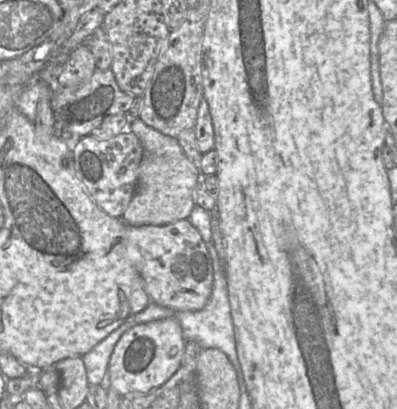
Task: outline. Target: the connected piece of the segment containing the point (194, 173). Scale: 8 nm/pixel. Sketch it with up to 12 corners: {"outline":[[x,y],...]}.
{"outline":[[129,117],[143,158],[121,219],[188,219],[199,164],[177,138]]}

